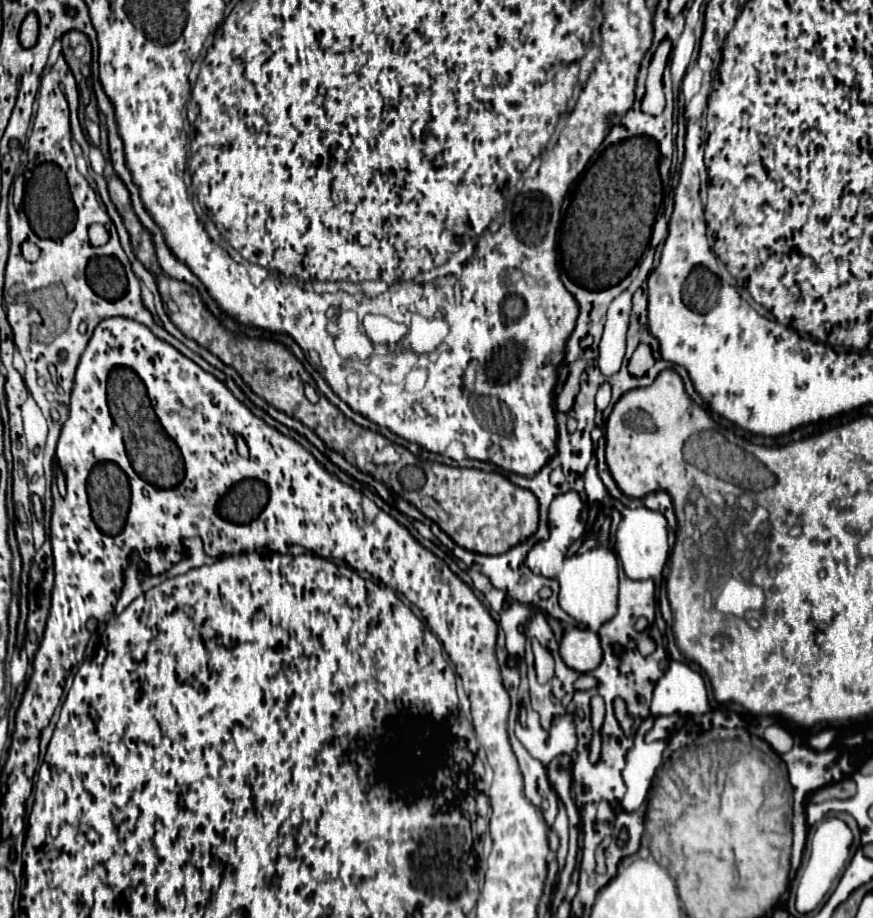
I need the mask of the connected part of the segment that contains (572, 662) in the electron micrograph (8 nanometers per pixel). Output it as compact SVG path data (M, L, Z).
M573 627L565 631L561 645L559 645L561 659L569 669L575 669L577 673L589 673L601 663L601 645L599 637L589 629Z

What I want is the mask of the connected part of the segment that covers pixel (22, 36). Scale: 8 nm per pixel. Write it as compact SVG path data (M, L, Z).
M29 13L21 25L21 31L19 31L19 43L21 47L29 49L37 43L37 33L39 33L39 19L35 13Z

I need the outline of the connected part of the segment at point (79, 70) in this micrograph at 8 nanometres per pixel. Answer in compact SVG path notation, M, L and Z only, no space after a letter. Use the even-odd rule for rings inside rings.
M69 31L61 37L63 57L77 83L91 79L91 43L81 31Z

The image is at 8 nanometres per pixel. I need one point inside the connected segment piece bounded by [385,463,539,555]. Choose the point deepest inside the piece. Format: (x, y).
(482, 511)

